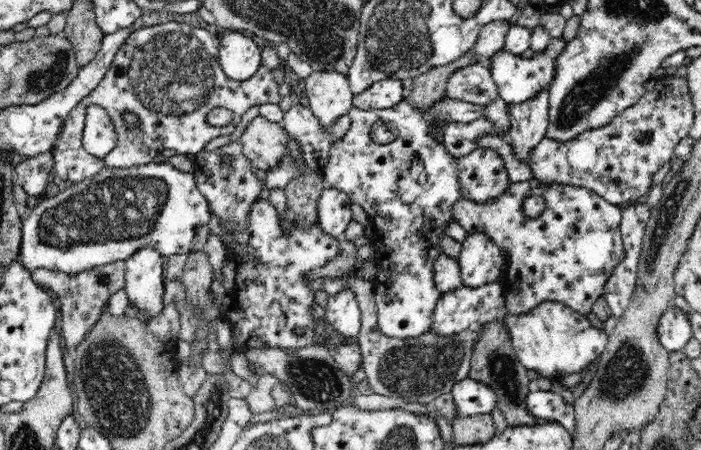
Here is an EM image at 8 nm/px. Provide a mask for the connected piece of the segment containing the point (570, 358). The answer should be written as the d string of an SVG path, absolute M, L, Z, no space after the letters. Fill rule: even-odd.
M539 302L530 312L508 313L504 319L511 334L511 345L522 366L540 378L552 379L556 374L580 374L606 350L609 333L594 327L586 316L562 302Z

